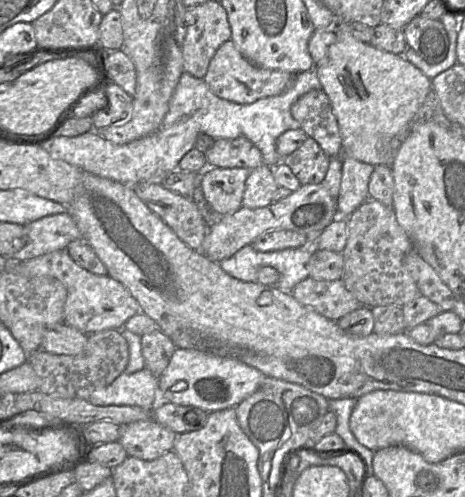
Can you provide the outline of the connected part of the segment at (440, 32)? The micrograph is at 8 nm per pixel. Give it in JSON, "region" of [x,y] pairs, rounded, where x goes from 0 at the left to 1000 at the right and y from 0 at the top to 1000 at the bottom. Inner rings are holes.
{"region":[[[890,34],[867,58],[875,93],[923,129],[951,125],[966,99],[961,62],[946,38]]]}

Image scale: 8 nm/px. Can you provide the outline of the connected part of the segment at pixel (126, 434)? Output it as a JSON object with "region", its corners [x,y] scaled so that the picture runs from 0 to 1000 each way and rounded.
{"region":[[[329,843],[260,857],[260,873],[252,887],[267,899],[275,918],[329,926],[372,905],[381,871]]]}

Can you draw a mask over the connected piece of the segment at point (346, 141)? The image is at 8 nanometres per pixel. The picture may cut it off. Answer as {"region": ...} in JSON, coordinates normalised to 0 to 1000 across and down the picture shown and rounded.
{"region":[[[723,40],[716,60],[720,85],[708,95],[703,111],[677,129],[675,139],[703,189],[716,227],[725,239],[735,280],[735,308],[774,326],[802,334],[839,330],[843,322],[843,280],[862,264],[886,254],[892,231],[929,179],[929,163],[903,139],[858,109],[845,109],[794,87],[768,80],[755,64],[755,44]]]}

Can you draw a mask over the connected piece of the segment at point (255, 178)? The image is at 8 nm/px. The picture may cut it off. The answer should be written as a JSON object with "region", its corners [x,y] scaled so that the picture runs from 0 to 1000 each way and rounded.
{"region":[[[563,330],[542,340],[527,366],[520,414],[546,421],[581,412],[596,378],[576,332]]]}

